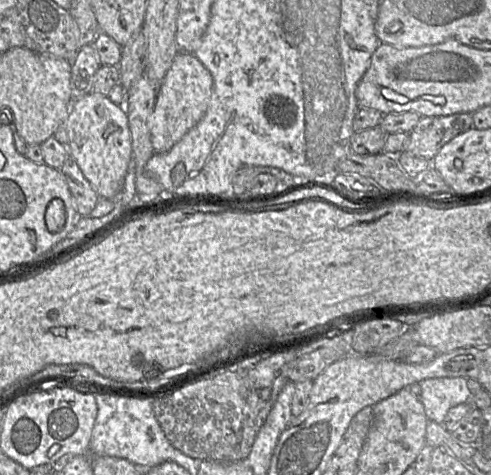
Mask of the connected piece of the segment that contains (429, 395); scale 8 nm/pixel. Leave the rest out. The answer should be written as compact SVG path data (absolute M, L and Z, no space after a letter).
M464 377L429 378L419 382L422 402L429 421L442 424L447 412L459 404L472 404L472 394Z

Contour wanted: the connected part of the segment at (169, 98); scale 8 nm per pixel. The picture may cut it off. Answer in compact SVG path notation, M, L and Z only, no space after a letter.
M179 52L158 86L157 99L150 116L151 142L155 153L169 151L206 113L214 90L209 70L192 53Z

